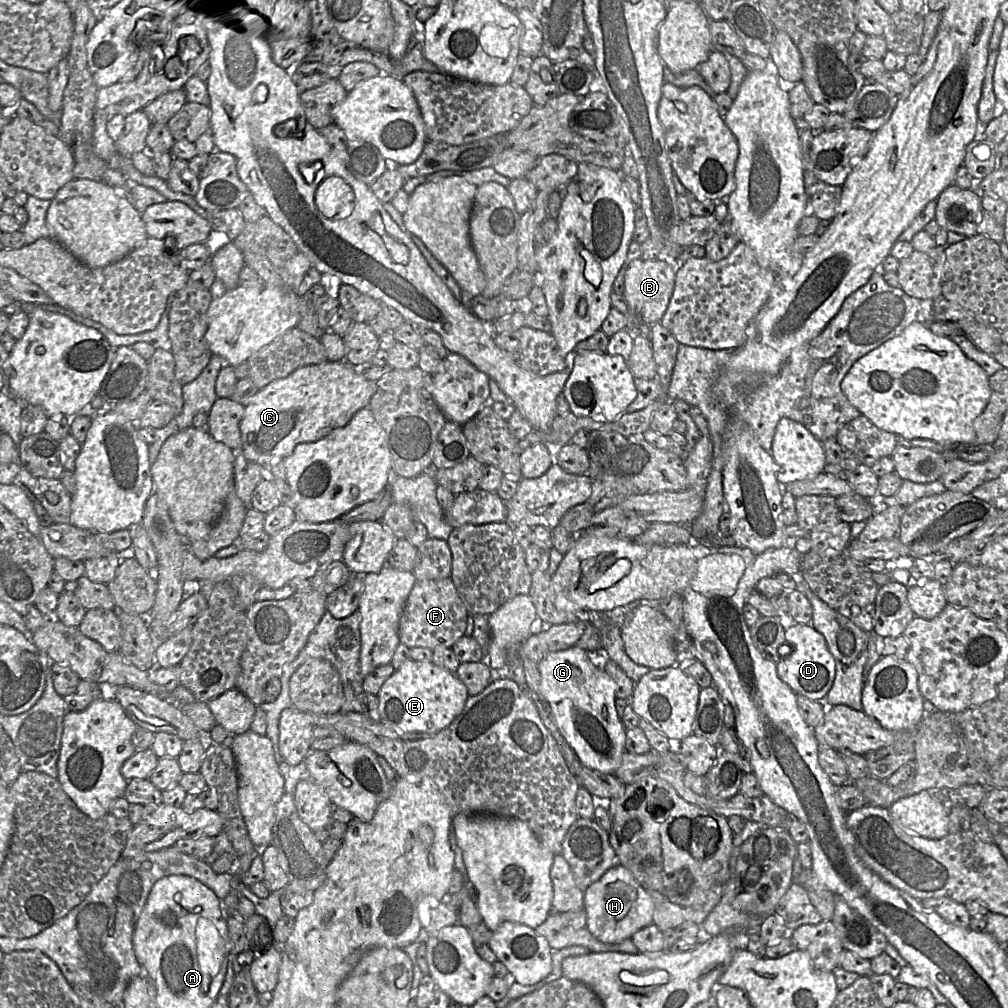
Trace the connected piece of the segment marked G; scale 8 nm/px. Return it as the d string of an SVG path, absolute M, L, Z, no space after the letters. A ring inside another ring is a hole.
M578 646L548 654L540 661L538 669L541 694L579 760L591 769L615 774L626 751L626 729L616 711L614 680L594 665L588 651Z

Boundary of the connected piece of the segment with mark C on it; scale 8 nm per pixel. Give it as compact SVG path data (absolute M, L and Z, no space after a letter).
M345 360L301 366L287 377L270 382L250 399L240 423L242 447L236 453L270 469L275 461L288 457L298 444L316 441L333 429L347 425L357 411L369 406L376 390L376 381L367 379L362 367L354 367Z

